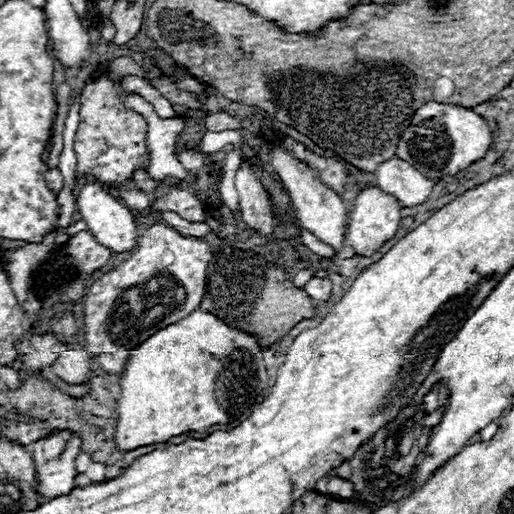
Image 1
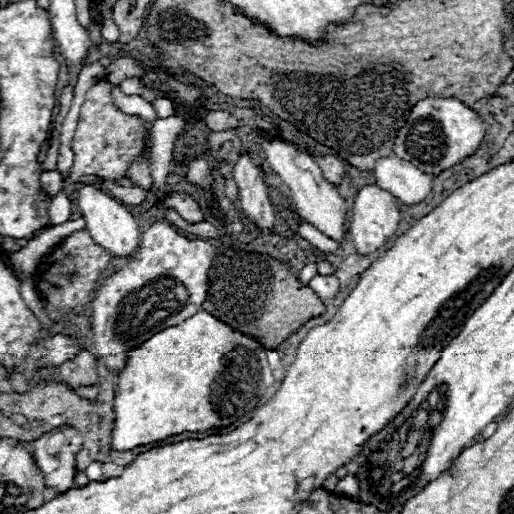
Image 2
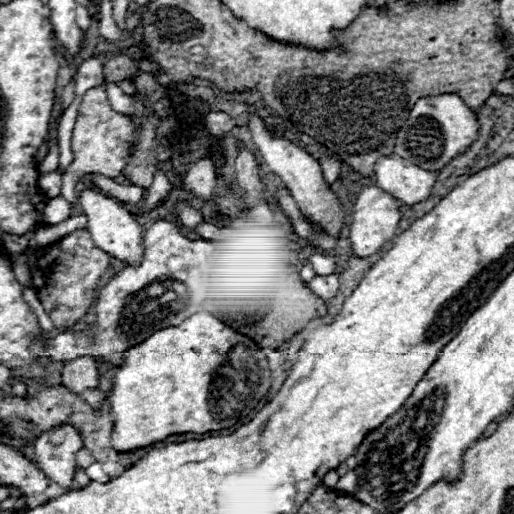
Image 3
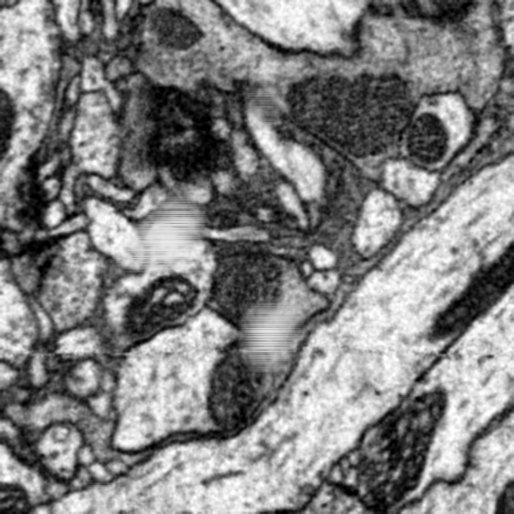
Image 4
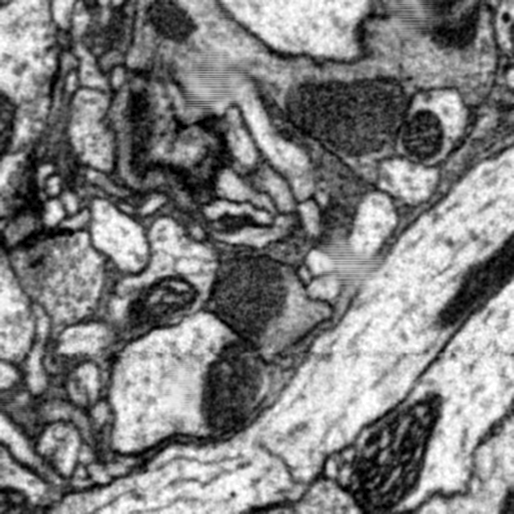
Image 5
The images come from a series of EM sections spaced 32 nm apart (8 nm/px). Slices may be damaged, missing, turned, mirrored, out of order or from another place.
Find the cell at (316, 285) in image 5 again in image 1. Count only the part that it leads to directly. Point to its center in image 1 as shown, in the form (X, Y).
(319, 289)

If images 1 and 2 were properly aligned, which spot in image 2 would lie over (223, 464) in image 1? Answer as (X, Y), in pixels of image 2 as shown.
(222, 463)

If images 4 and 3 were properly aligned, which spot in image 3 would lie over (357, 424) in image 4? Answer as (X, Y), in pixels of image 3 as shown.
(355, 425)

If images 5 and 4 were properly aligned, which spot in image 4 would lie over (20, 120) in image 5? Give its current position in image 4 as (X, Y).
(22, 122)

